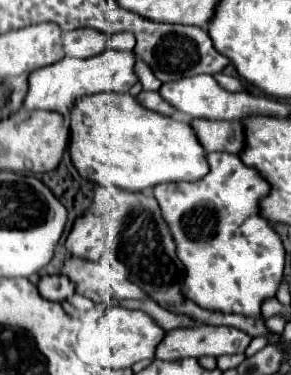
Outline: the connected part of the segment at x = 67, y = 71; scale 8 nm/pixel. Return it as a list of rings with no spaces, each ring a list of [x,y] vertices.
[[[105,50],[103,54],[91,56],[91,58],[69,58],[39,68],[31,72],[29,76],[29,92],[25,96],[21,108],[25,110],[55,110],[55,112],[67,112],[75,106],[77,98],[91,96],[99,92],[130,93],[130,88],[137,82],[137,76],[133,72],[135,66],[135,54],[133,52],[117,52],[117,50]]]

